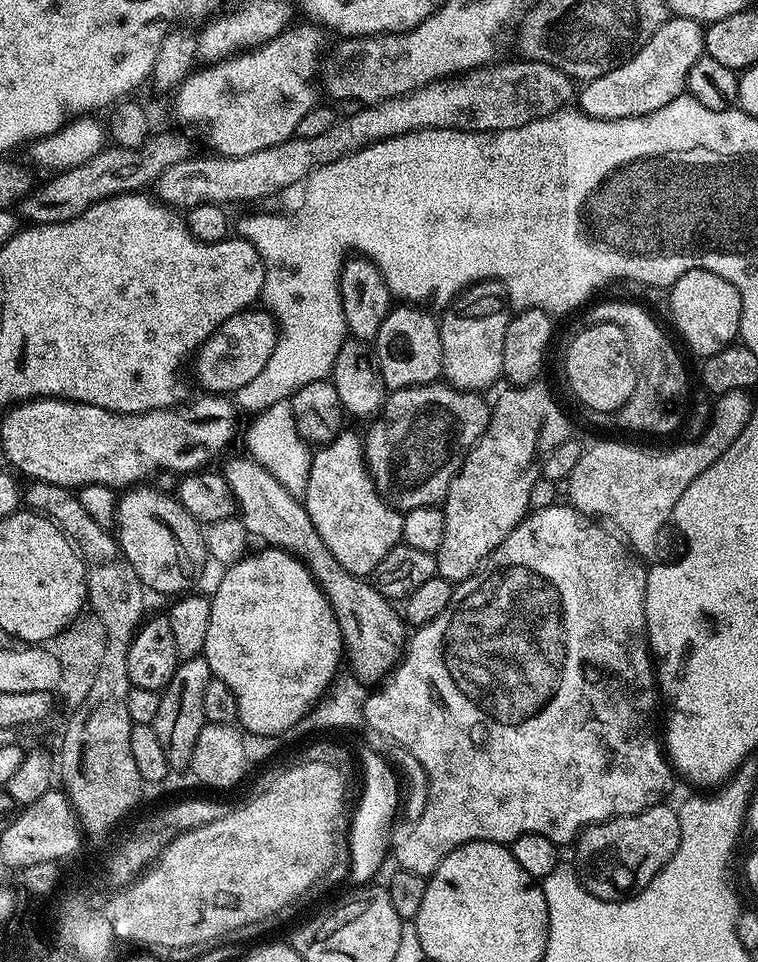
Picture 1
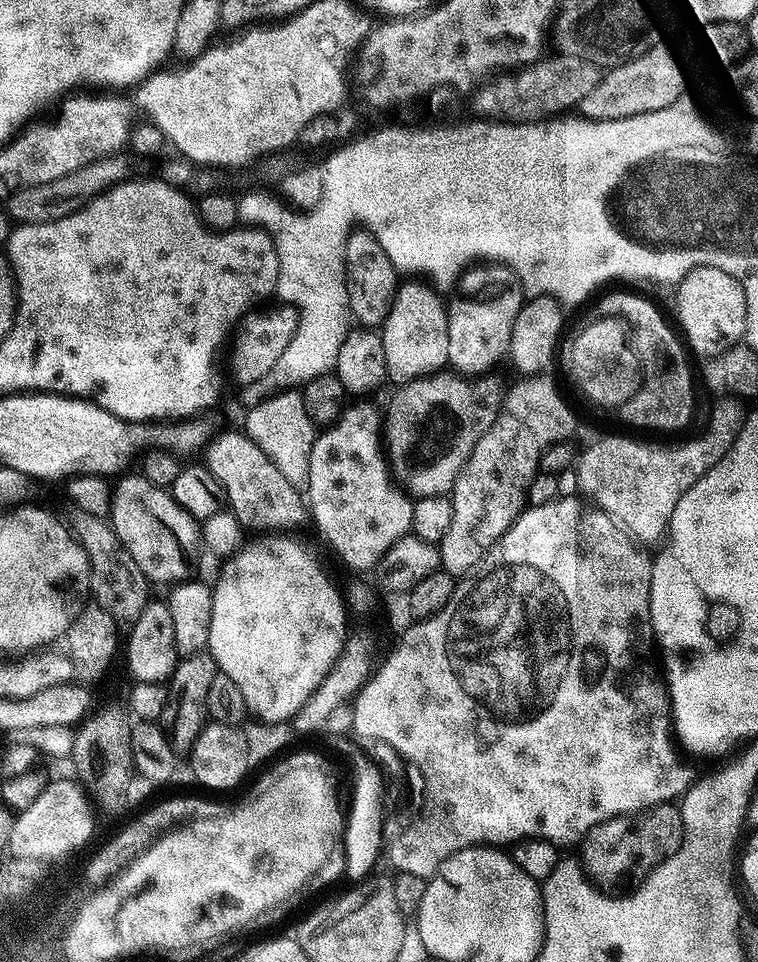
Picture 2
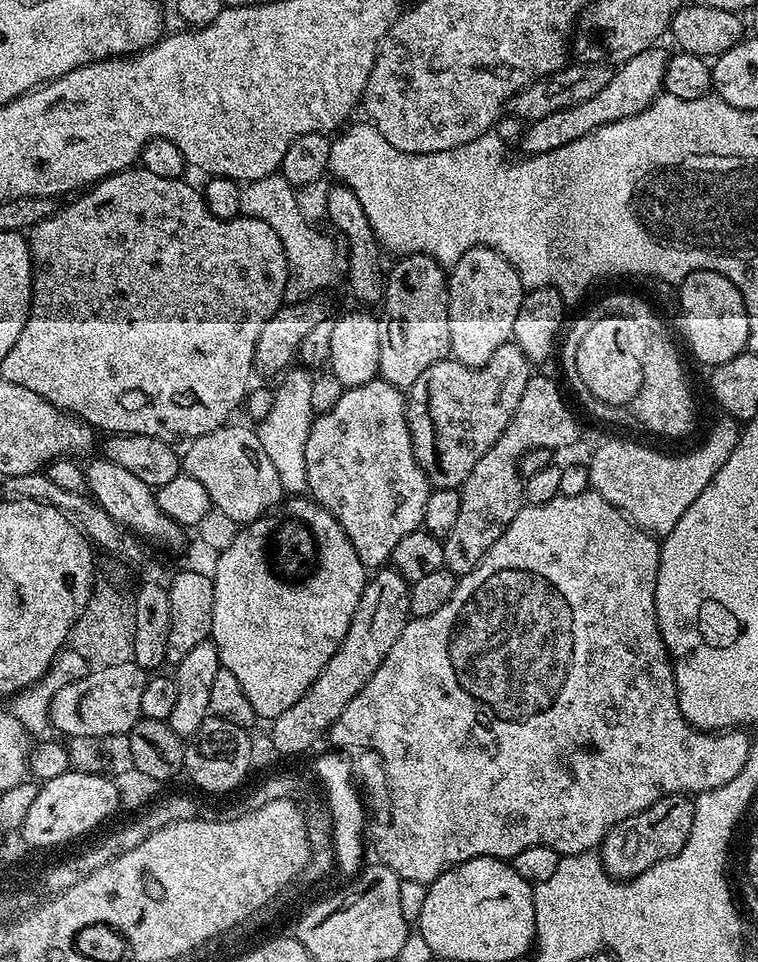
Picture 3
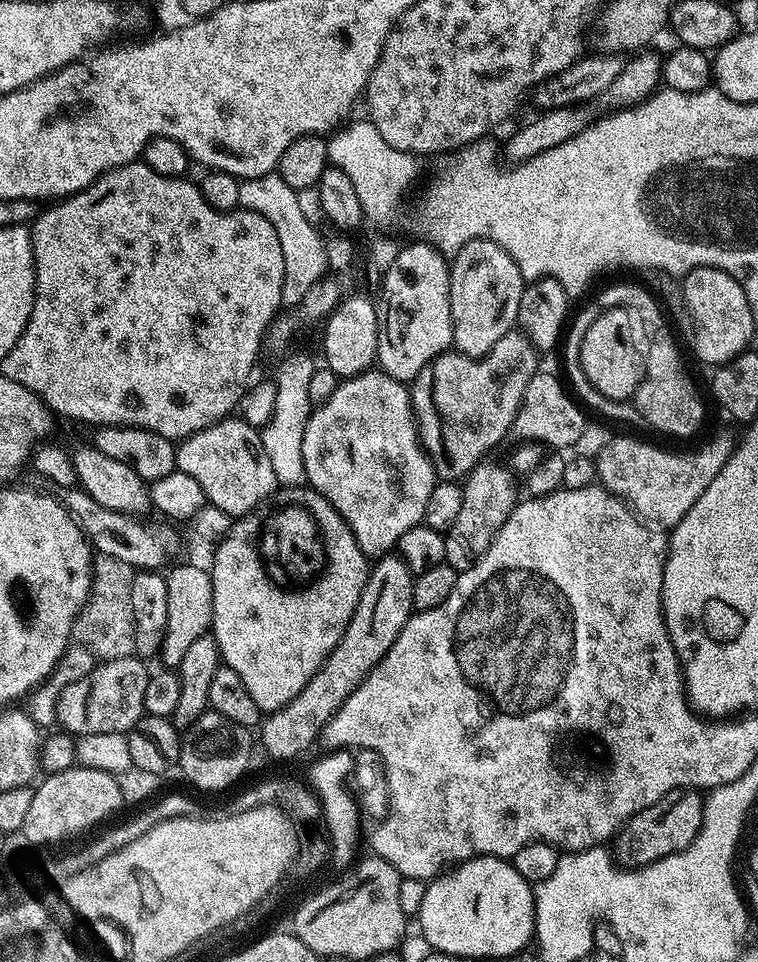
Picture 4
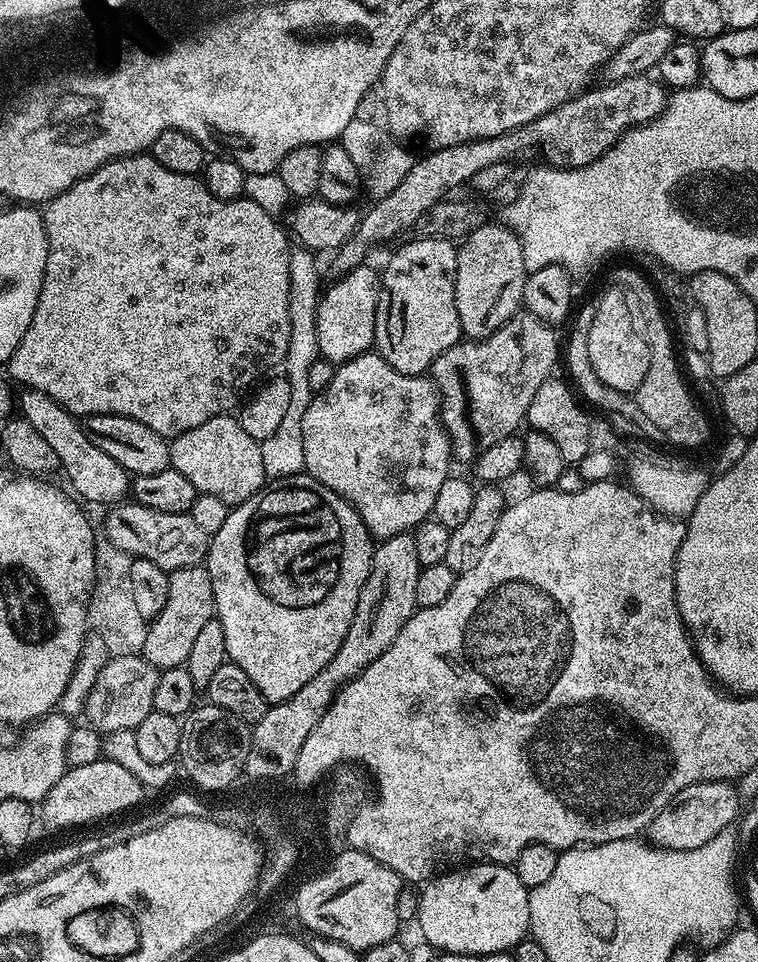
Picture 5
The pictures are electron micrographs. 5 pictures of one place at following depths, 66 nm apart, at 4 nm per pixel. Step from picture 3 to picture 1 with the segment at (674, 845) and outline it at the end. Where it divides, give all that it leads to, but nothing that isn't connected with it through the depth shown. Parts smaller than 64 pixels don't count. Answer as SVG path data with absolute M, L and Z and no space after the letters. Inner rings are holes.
M661 802L645 812L633 816L613 816L611 820L601 820L598 824L589 824L575 841L576 861L574 867L579 875L581 884L590 894L600 900L627 900L635 896L651 882L674 858L680 845L680 813L668 802Z

